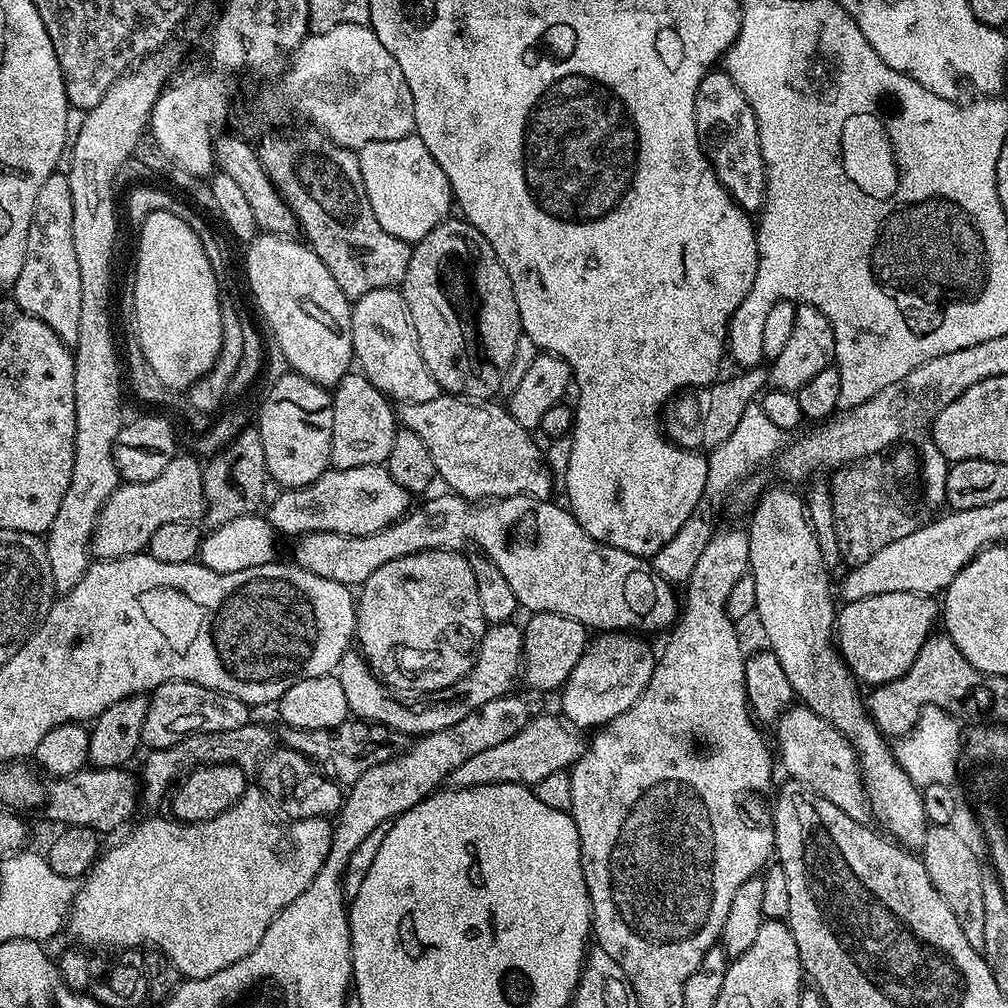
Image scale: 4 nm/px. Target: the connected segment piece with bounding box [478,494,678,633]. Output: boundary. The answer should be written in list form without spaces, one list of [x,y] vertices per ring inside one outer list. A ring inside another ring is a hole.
[[[525,494],[522,496],[506,496],[503,500],[499,501],[495,505],[496,508],[493,510],[492,513],[488,516],[488,524],[484,524],[481,526],[481,528],[478,528],[478,533],[481,540],[481,546],[484,548],[484,553],[487,555],[490,559],[493,560],[494,564],[496,564],[498,570],[501,572],[502,576],[506,578],[506,582],[510,584],[510,589],[514,592],[517,598],[517,602],[519,604],[519,607],[521,609],[529,608],[527,611],[529,613],[535,614],[538,612],[553,612],[554,614],[558,614],[559,616],[569,616],[570,618],[574,618],[579,622],[579,624],[583,624],[585,629],[592,630],[592,628],[600,628],[596,630],[639,630],[641,633],[644,632],[656,632],[659,630],[659,628],[665,628],[665,630],[671,629],[673,625],[675,625],[677,619],[678,619],[678,602],[676,606],[676,592],[671,583],[669,581],[665,580],[663,577],[659,576],[659,574],[656,572],[656,569],[652,567],[651,563],[645,557],[642,556],[635,556],[634,554],[630,554],[626,550],[618,550],[614,546],[610,546],[609,544],[600,544],[598,541],[596,541],[594,538],[590,538],[590,534],[586,534],[586,530],[582,530],[582,526],[578,521],[576,521],[576,517],[572,515],[571,511],[567,507],[561,506],[559,508],[556,504],[548,504],[552,502],[545,502],[539,495],[536,494]]]

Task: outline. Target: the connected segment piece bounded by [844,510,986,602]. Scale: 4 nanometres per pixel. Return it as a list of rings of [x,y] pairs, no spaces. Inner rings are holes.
[[[972,510],[949,511],[944,516],[952,520],[952,528],[948,528],[944,536],[932,536],[932,532],[940,532],[940,519],[933,519],[922,528],[911,529],[902,542],[884,546],[869,562],[853,567],[844,582],[844,598],[851,602],[890,592],[916,592],[934,596],[947,589],[954,577],[986,545],[976,544],[976,532],[980,532],[980,524],[976,524]],[[968,520],[972,520],[972,524],[968,524]]]

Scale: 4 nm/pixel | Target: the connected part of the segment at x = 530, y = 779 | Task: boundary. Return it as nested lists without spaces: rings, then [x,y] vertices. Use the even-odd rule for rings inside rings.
[[[559,715],[540,716],[529,719],[520,730],[506,742],[498,742],[498,746],[490,746],[490,750],[482,750],[482,754],[474,754],[454,773],[457,785],[490,784],[502,780],[523,782],[535,786],[546,774],[567,769],[579,760],[586,747],[585,737],[580,737],[572,724],[565,722]]]

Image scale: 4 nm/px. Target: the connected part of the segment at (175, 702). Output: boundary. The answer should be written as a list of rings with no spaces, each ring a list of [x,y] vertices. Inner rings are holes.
[[[171,680],[152,689],[148,696],[148,709],[144,714],[140,738],[148,750],[172,748],[190,736],[204,732],[233,732],[249,723],[250,708],[238,698],[225,692],[198,686],[189,680]]]

